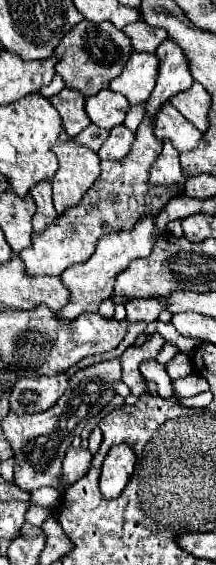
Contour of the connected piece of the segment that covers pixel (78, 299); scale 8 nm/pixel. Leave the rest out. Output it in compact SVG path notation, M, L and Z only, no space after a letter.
M143 217L135 229L131 231L119 231L119 233L111 233L99 239L95 253L79 265L71 265L61 273L63 285L69 291L69 303L65 307L61 307L55 315L61 323L71 323L75 317L79 317L81 313L95 313L99 309L99 305L109 299L113 295L113 283L115 277L127 269L127 263L131 263L131 259L139 259L139 257L147 257L151 253L151 247L155 243L155 237L151 235L155 229L155 217Z

